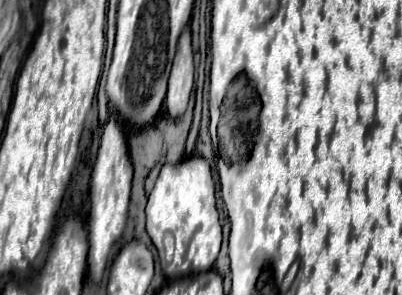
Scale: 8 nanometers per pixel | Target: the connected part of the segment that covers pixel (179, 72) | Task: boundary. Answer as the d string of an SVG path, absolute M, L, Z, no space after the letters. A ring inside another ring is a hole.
M184 29L168 81L166 111L170 117L184 115L192 89L194 89L194 53L190 43L190 29Z

